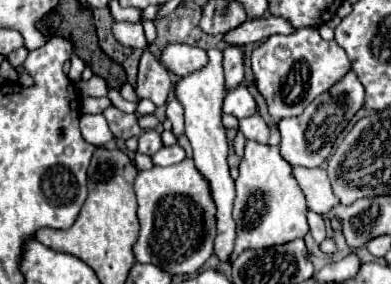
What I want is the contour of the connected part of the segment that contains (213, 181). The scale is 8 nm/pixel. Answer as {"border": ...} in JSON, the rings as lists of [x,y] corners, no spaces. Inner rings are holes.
{"border":[[[217,48],[207,50],[207,64],[193,74],[183,76],[175,84],[175,98],[185,108],[185,136],[193,146],[193,160],[199,172],[209,180],[211,194],[217,206],[217,240],[215,240],[215,254],[219,260],[229,260],[229,254],[235,244],[235,220],[231,218],[233,198],[235,198],[235,182],[229,176],[227,166],[227,136],[225,126],[221,122],[221,104],[225,98],[223,88],[223,52]]]}

